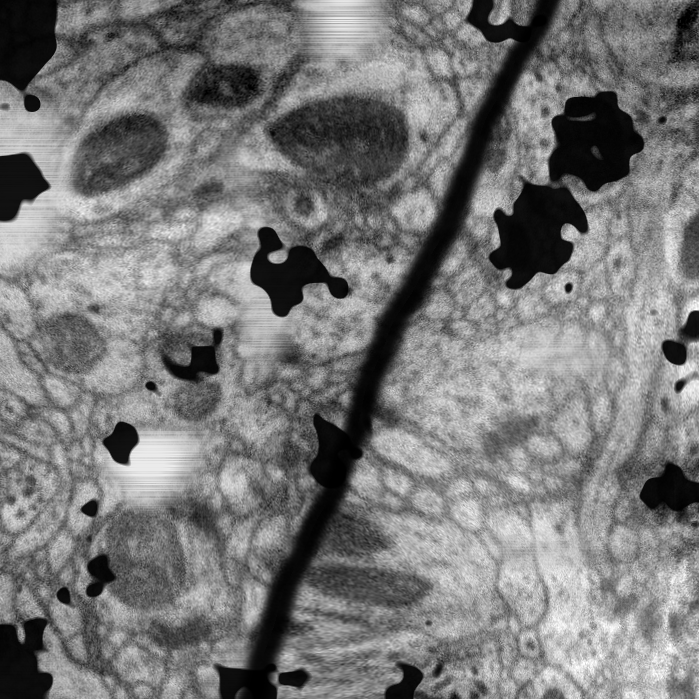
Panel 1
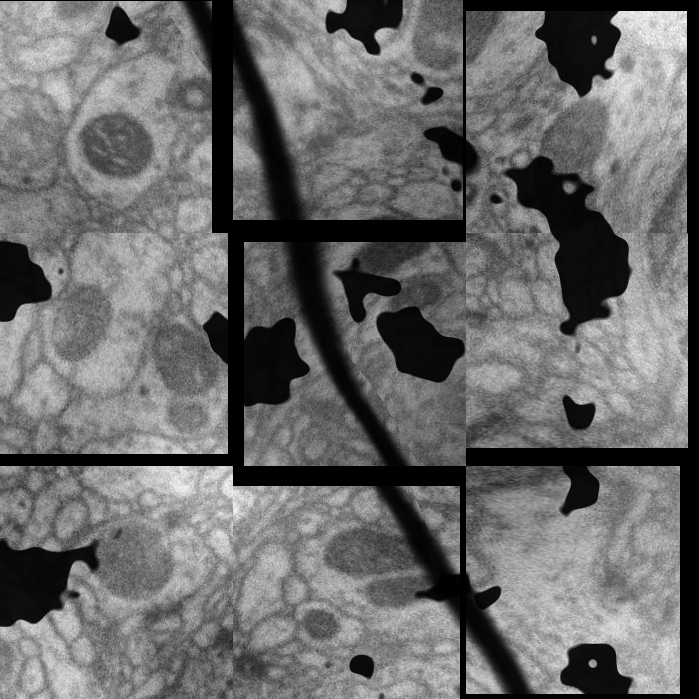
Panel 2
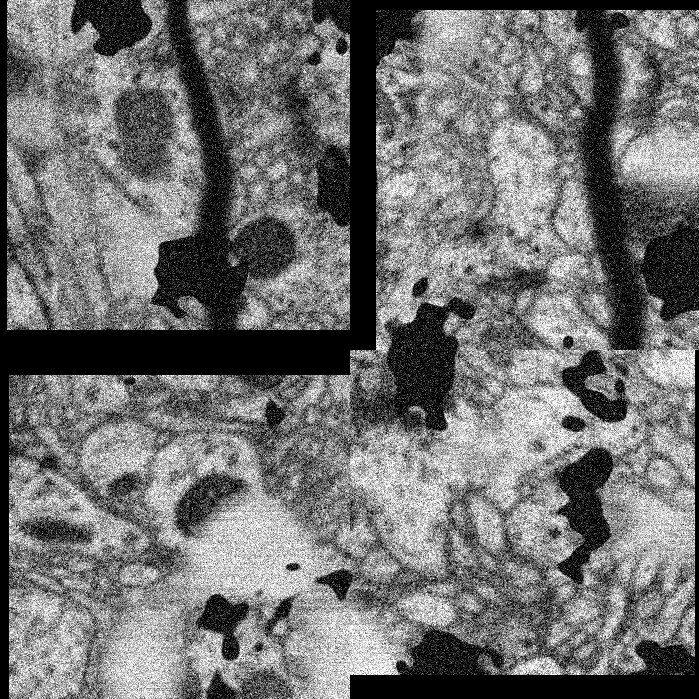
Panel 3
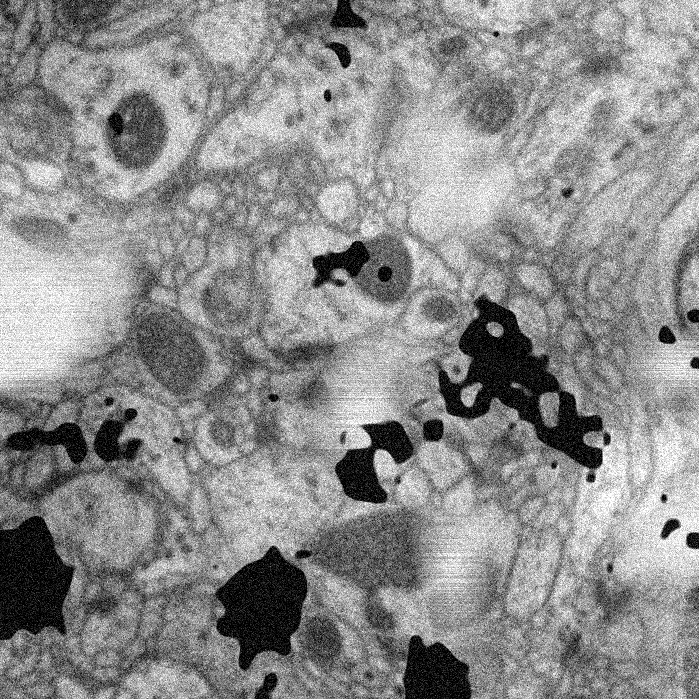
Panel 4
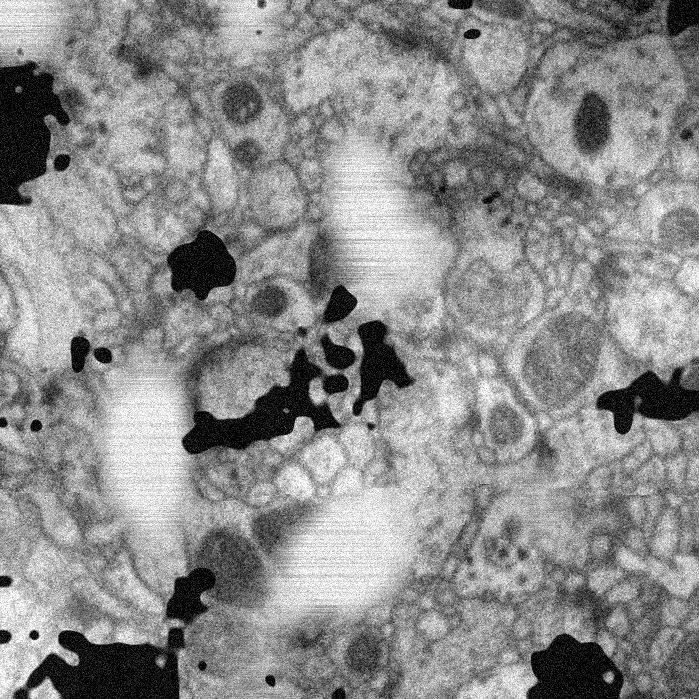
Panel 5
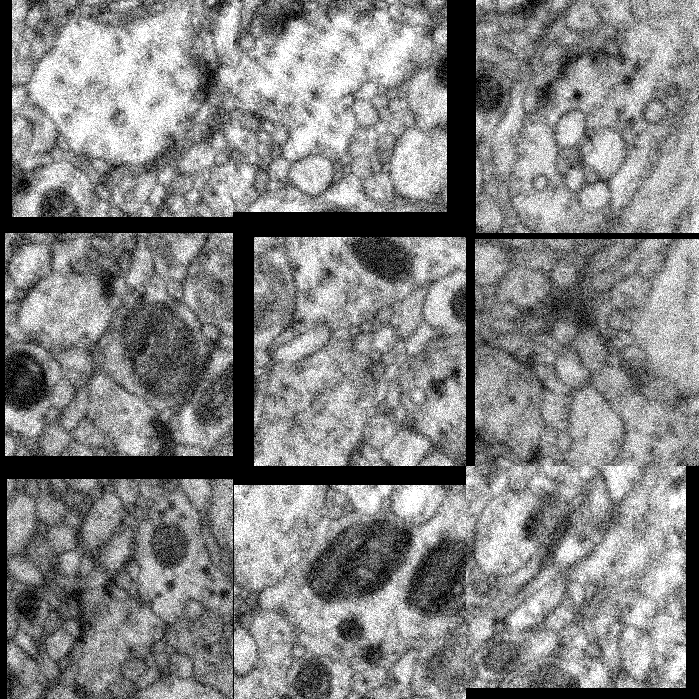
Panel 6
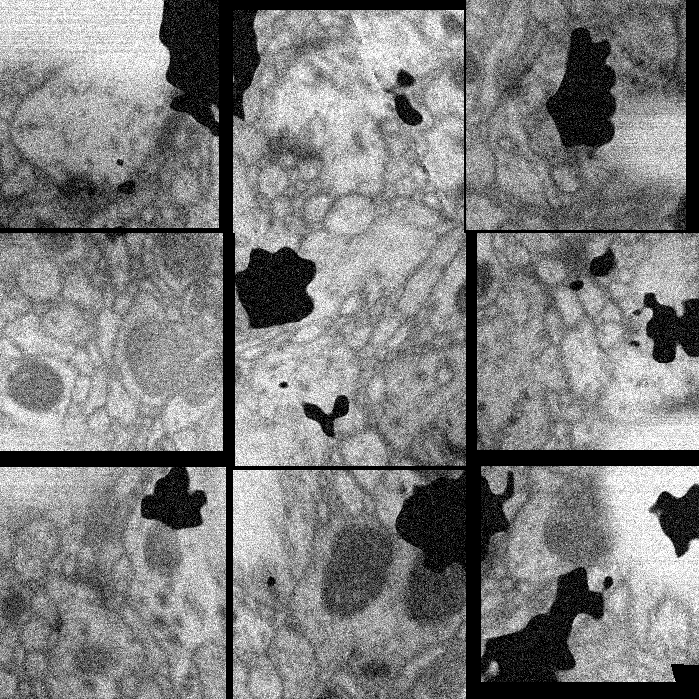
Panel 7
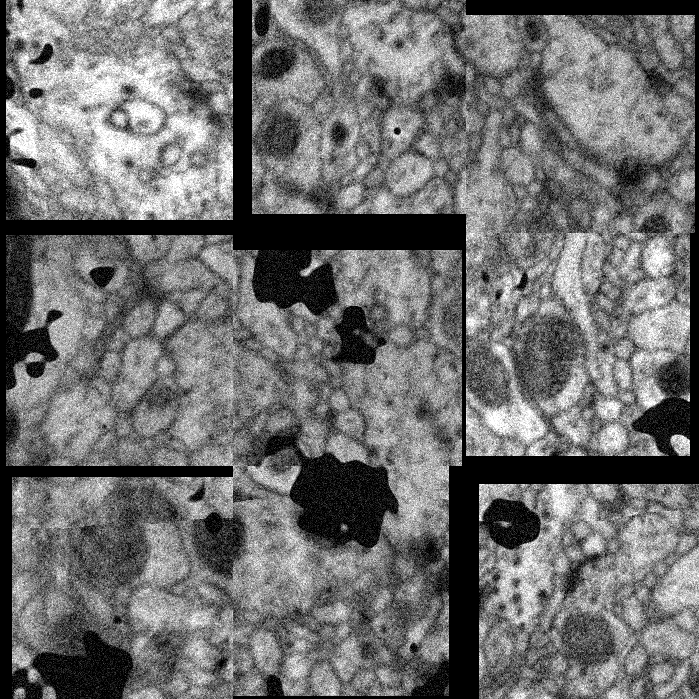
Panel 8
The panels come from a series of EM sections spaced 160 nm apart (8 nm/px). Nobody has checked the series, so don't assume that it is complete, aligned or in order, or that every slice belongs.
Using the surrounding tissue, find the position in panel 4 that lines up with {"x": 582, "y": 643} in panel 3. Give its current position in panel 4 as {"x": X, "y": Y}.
{"x": 101, "y": 667}

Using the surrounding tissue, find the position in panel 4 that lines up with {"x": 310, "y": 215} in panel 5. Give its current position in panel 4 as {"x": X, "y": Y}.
{"x": 398, "y": 225}

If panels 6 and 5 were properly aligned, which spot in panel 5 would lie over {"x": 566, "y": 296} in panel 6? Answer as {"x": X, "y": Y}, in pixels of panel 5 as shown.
{"x": 163, "y": 291}

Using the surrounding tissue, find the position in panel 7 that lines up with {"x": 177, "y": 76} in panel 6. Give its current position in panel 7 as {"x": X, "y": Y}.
{"x": 156, "y": 101}

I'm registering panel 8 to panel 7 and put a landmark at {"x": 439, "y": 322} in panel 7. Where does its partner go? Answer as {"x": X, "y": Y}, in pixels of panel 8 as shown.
{"x": 282, "y": 343}

